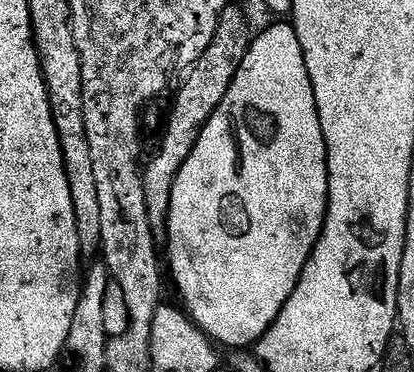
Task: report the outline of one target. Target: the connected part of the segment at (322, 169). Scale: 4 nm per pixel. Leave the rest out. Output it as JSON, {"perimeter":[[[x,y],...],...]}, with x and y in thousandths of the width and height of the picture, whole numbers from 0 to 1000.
{"perimeter":[[[669,56],[662,73],[650,73],[630,97],[614,102],[601,118],[601,137],[587,153],[587,164],[577,175],[577,196],[568,196],[568,218],[558,218],[558,239],[548,239],[548,261],[539,261],[539,272],[529,272],[529,293],[519,293],[519,304],[510,304],[510,315],[495,328],[493,347],[481,358],[481,379],[471,379],[471,401],[461,401],[461,411],[452,422],[452,433],[442,433],[442,454],[432,454],[432,476],[423,476],[423,497],[413,508],[413,562],[403,591],[403,645],[408,642],[408,707],[403,696],[403,728],[418,737],[418,761],[428,769],[428,782],[437,790],[442,836],[473,871],[478,887],[495,903],[502,903],[517,925],[536,922],[543,933],[582,933],[572,938],[601,938],[618,925],[623,911],[635,909],[645,895],[645,884],[674,852],[674,841],[684,831],[684,820],[693,820],[693,809],[703,798],[703,788],[713,788],[713,777],[727,753],[732,723],[742,712],[742,702],[751,691],[751,680],[761,669],[761,659],[771,648],[775,621],[785,613],[785,575],[795,559],[795,403],[785,387],[780,368],[780,347],[771,325],[771,304],[761,282],[761,239],[751,228],[751,207],[742,196],[742,175],[732,153],[732,132],[722,121],[722,99],[713,89],[705,59]]]}

